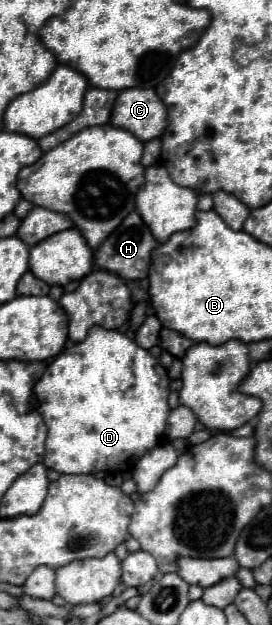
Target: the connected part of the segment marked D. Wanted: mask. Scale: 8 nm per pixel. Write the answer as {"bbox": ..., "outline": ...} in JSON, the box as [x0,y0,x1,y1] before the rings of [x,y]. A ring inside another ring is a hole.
{"bbox":[33,327,169,473],"outline":[[[91,327],[85,341],[75,343],[71,347],[67,347],[65,351],[61,351],[43,371],[43,375],[39,377],[39,381],[33,387],[33,399],[37,401],[37,411],[41,413],[43,421],[47,423],[47,441],[45,441],[45,459],[43,465],[47,465],[49,469],[55,469],[59,473],[109,473],[109,471],[128,471],[133,469],[133,463],[147,451],[151,451],[155,445],[161,443],[163,431],[165,431],[165,423],[169,417],[169,405],[167,405],[167,395],[169,395],[169,377],[167,371],[163,369],[163,365],[149,355],[149,351],[141,349],[133,339],[125,337],[119,331],[107,331],[105,327]]]}

